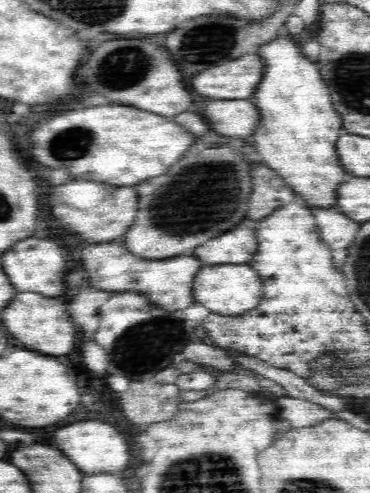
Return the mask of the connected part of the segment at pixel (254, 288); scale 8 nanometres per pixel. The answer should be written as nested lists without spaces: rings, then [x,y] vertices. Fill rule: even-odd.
[[[222,263],[204,265],[197,273],[193,283],[194,302],[207,307],[212,313],[220,315],[242,315],[260,305],[262,301],[262,279],[249,263]]]

